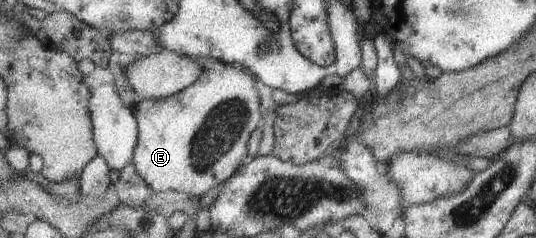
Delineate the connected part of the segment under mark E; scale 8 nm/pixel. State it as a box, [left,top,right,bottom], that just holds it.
[132,63,264,197]

